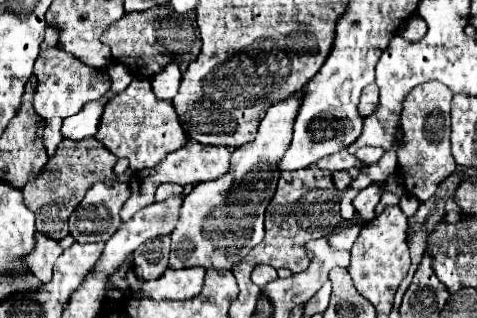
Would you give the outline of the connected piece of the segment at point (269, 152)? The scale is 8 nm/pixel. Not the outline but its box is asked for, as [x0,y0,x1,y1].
[169,93,301,271]

